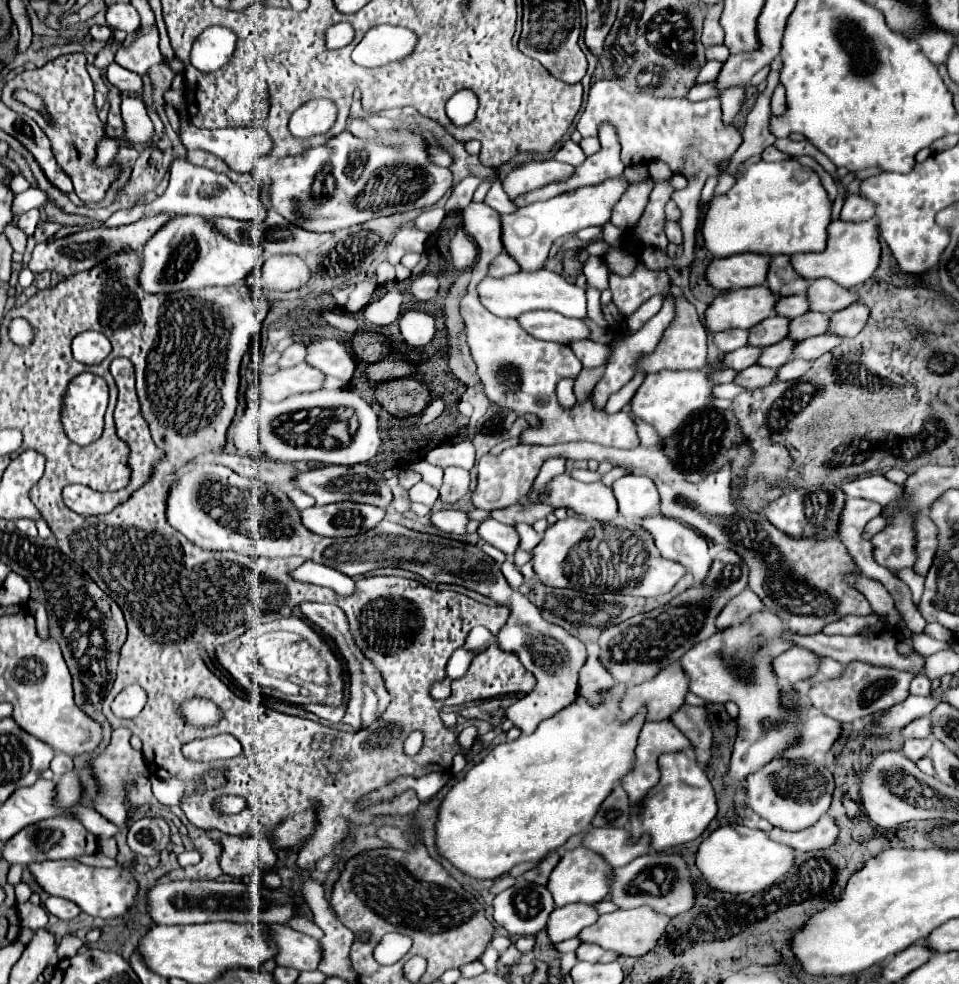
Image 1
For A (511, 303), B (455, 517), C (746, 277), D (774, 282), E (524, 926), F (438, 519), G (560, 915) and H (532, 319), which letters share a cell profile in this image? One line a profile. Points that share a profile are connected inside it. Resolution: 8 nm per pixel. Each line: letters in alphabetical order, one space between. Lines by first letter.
A
B F
C
D
E
G
H

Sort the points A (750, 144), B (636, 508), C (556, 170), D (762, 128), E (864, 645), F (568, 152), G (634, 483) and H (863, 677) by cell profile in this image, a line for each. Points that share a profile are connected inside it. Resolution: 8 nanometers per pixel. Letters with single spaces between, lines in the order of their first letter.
A D
B G
C
E
F
H

